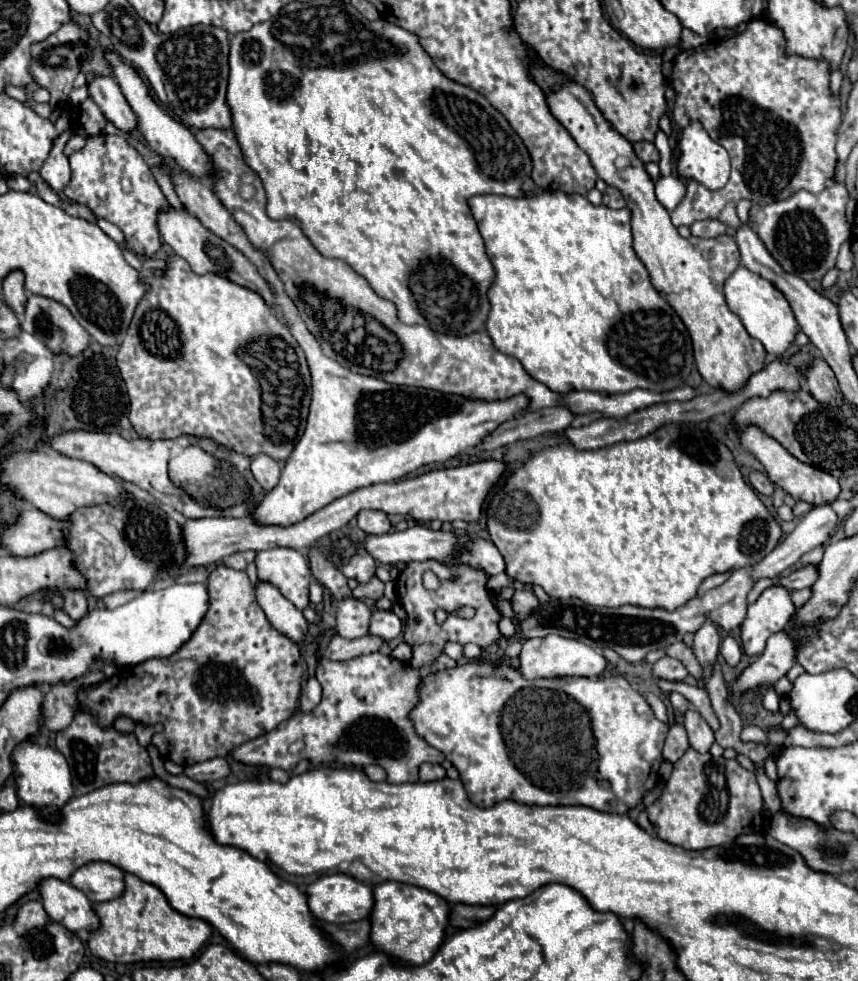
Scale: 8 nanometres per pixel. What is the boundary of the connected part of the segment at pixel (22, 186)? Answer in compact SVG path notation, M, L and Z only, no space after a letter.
M20 175L7 178L7 185L9 189L15 191L28 191L32 186L27 177Z

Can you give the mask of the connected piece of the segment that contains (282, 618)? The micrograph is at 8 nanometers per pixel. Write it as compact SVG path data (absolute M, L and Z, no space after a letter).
M259 582L255 590L257 590L257 602L263 608L271 626L279 634L289 636L289 640L293 640L295 644L301 644L309 628L305 616L275 586Z

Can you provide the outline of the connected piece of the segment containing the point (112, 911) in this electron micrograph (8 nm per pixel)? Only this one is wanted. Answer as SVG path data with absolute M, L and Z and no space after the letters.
M125 874L123 896L95 904L95 912L101 918L97 932L91 932L89 948L91 952L107 962L171 962L171 960L191 960L211 938L211 924L201 918L189 918L171 908L165 894L139 880L133 874Z

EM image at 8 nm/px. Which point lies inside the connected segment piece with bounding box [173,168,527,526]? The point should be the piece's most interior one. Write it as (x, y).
(361, 431)

